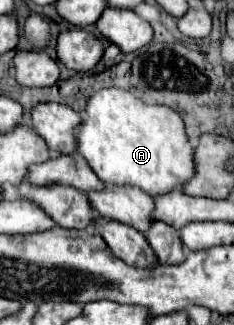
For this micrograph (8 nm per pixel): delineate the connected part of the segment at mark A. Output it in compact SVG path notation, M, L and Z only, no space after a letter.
M101 89L87 99L83 123L75 131L77 153L89 163L103 183L127 183L145 193L165 193L181 187L193 175L193 147L187 141L183 119L177 111L165 105L147 105L125 89Z

